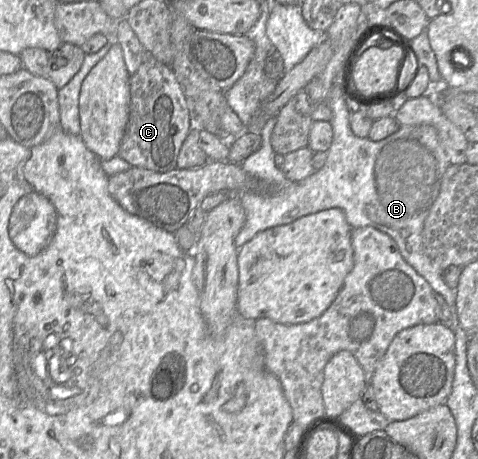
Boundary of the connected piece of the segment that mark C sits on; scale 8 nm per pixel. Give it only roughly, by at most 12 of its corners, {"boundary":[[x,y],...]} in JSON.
{"boundary":[[126,19],[115,36],[131,95],[117,155],[174,170],[194,126],[172,68]]}

